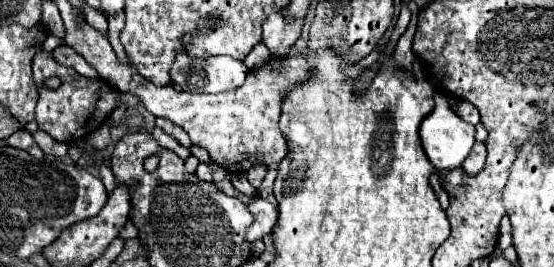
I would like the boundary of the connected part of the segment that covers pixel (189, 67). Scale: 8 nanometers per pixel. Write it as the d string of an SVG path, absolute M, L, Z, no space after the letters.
M180 52L170 70L172 82L180 84L184 92L226 92L242 86L248 68L244 62L230 56L210 56L210 58L190 58Z

